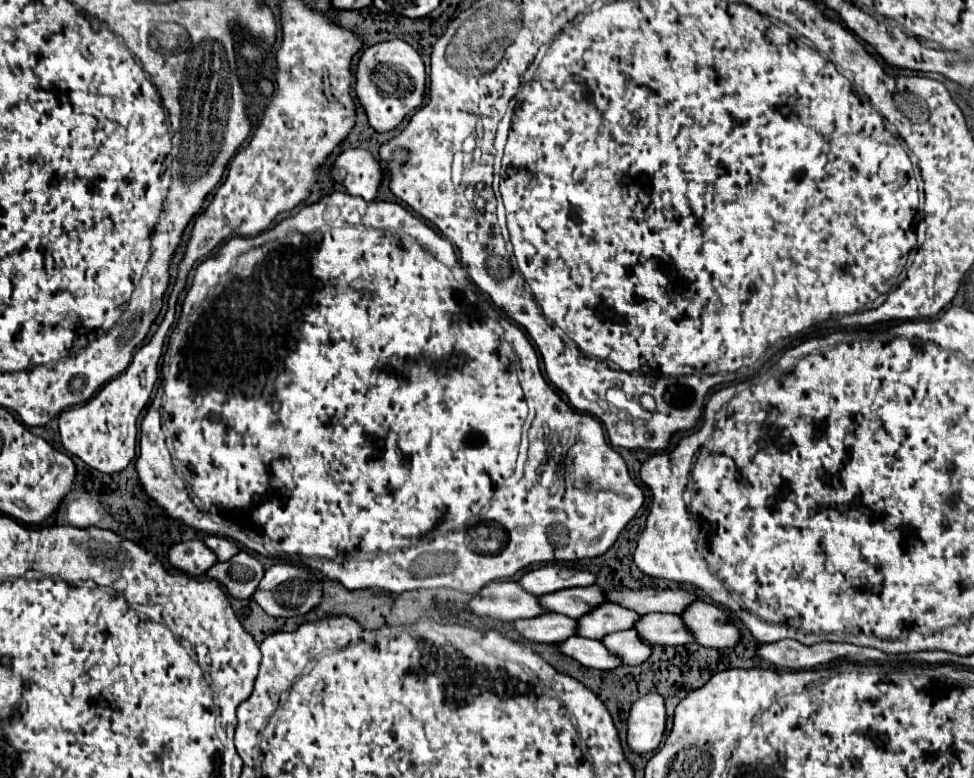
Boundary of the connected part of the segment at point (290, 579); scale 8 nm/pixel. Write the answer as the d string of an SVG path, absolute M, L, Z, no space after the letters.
M277 564L271 566L263 580L259 582L259 588L253 596L253 600L269 614L269 616L283 616L283 618L291 618L291 616L299 616L299 614L307 614L309 610L313 610L315 606L321 604L323 598L323 590L321 590L321 580L299 566L291 566L291 564Z

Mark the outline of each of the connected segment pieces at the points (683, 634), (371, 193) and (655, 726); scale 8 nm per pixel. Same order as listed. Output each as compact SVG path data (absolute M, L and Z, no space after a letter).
M645 614L635 624L635 630L653 644L665 646L695 644L691 628L685 626L683 618L675 614Z
M351 148L337 156L331 176L341 182L351 196L361 196L369 202L375 200L383 182L383 168L371 152L363 148Z
M649 692L639 698L631 706L631 714L627 720L627 742L633 752L643 754L651 752L661 744L665 732L667 712L663 704L663 696L657 692Z

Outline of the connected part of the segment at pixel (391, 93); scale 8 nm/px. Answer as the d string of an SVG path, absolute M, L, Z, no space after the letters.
M391 40L367 48L357 66L357 86L355 92L367 112L371 128L377 132L395 130L403 118L417 110L425 98L425 64L407 42Z

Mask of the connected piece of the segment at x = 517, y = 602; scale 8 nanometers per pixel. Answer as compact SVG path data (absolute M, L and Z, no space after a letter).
M491 582L473 596L469 606L477 616L511 622L521 618L537 618L547 612L539 606L537 596L523 590L523 586L519 586L517 582Z

